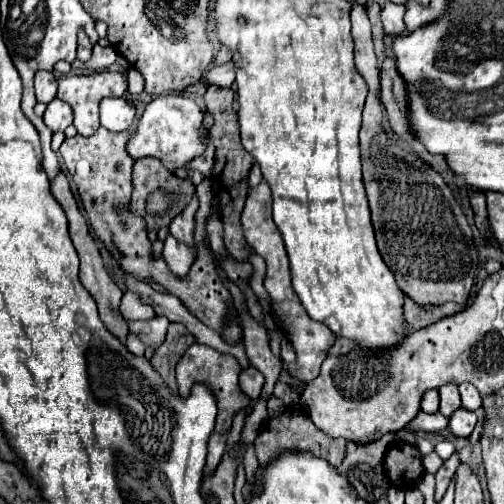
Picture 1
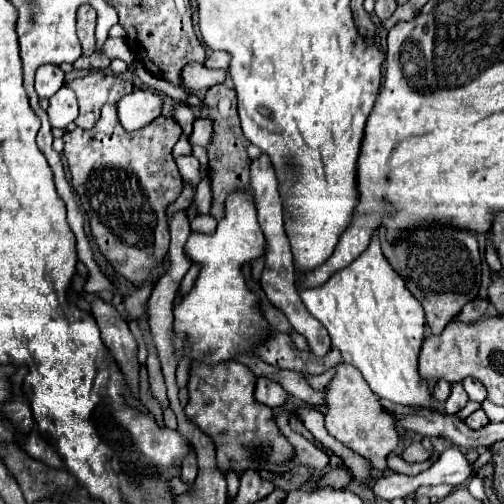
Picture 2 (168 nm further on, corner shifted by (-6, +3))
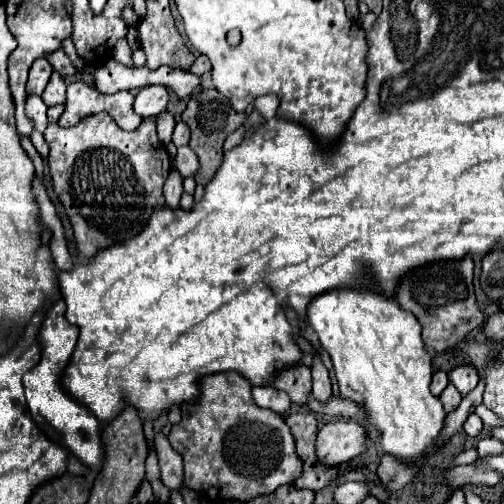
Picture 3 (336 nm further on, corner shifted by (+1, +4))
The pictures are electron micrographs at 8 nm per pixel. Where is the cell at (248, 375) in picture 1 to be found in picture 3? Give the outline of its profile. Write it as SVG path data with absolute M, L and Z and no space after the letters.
M255 386L253 388L253 398L261 408L269 408L273 412L285 414L291 406L291 400L285 392L273 388L273 386Z

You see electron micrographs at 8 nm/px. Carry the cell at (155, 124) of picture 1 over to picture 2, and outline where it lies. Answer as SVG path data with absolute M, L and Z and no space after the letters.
M178 103L178 105L174 105L174 121L182 127L184 135L190 137L190 133L192 133L192 123L196 121L196 115L192 113L192 109L190 109L186 103Z

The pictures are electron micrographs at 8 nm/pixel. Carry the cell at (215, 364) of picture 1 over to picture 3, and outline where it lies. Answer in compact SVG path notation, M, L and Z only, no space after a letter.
M237 372L211 374L201 380L201 398L193 406L181 406L183 420L171 428L169 442L185 464L185 486L199 492L209 502L239 500L249 502L257 496L275 492L279 486L293 484L301 476L301 460L295 454L295 440L283 416L259 408L251 396L251 384Z

